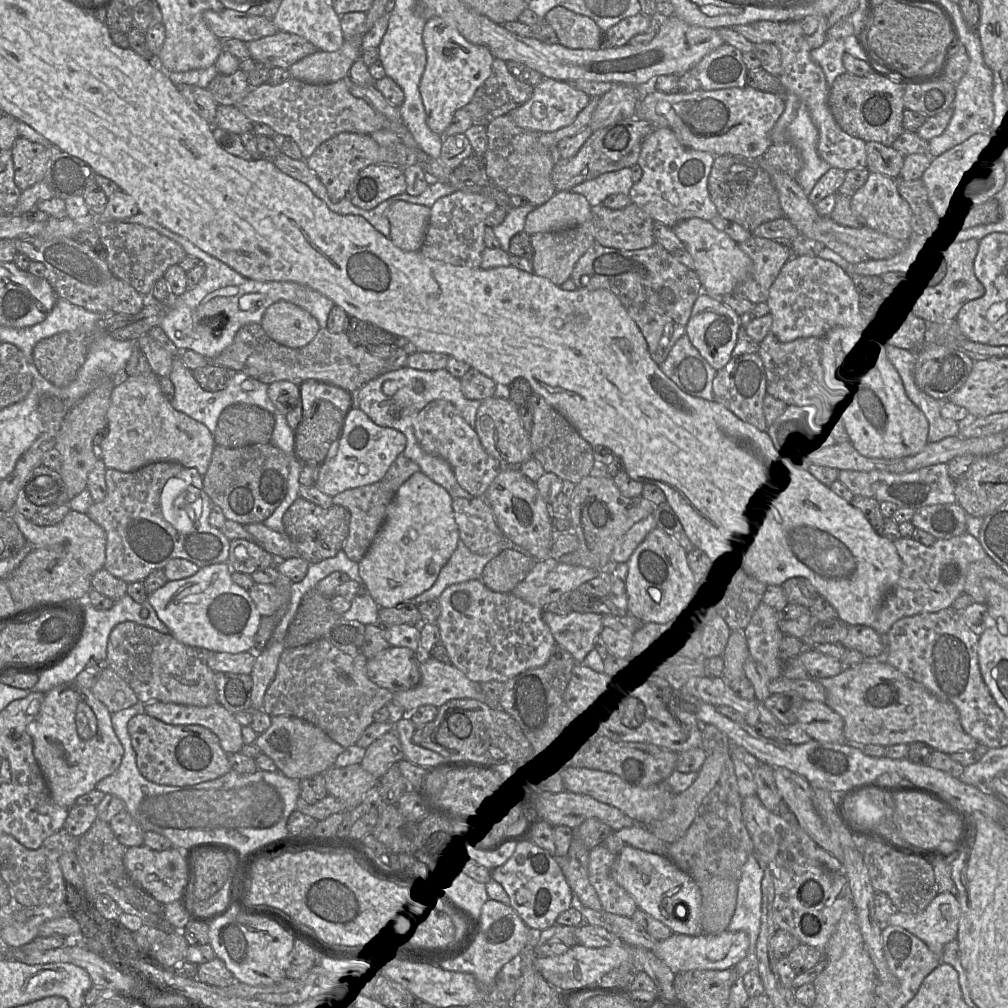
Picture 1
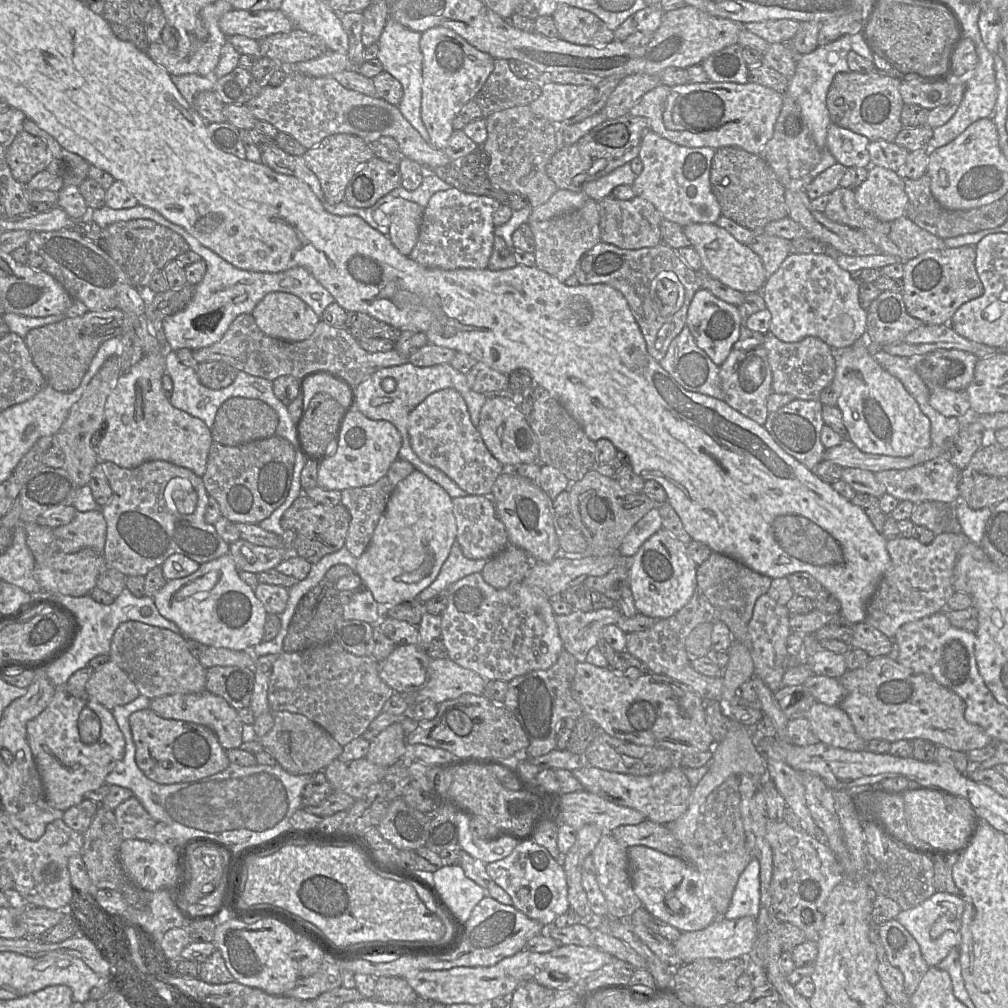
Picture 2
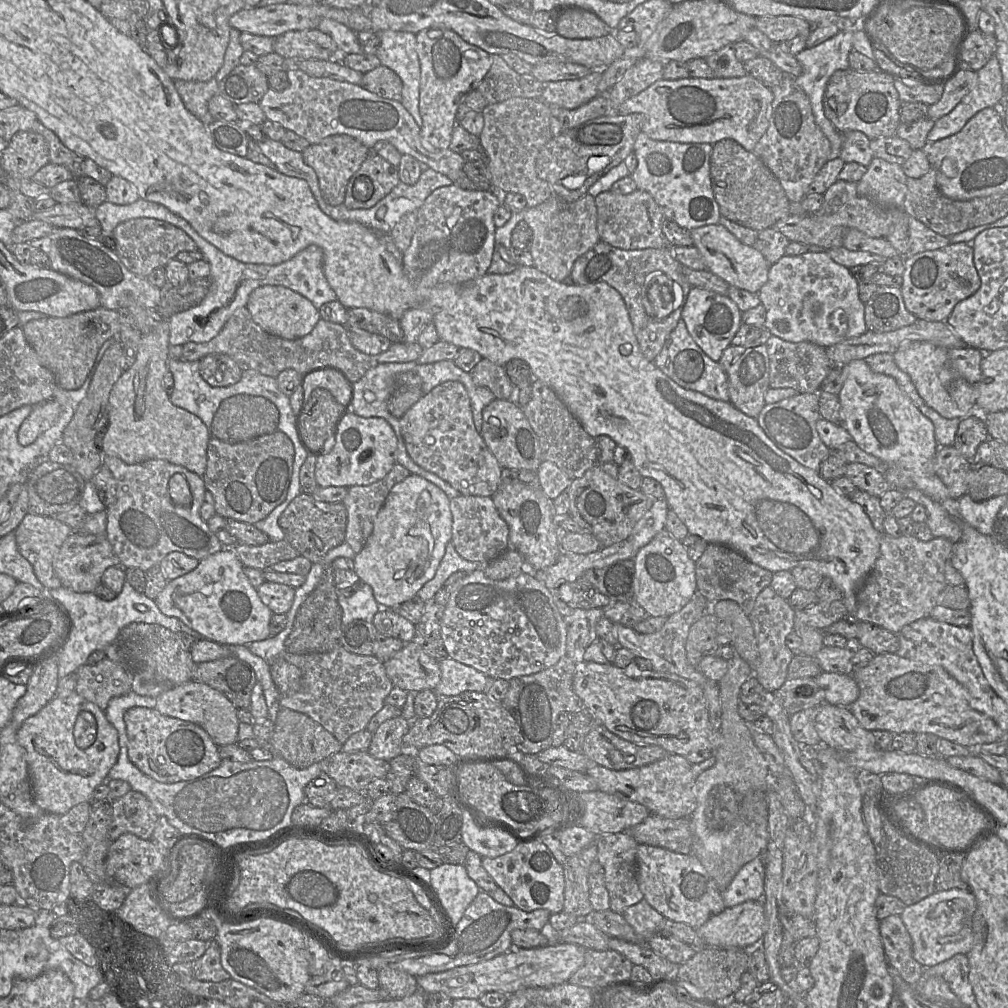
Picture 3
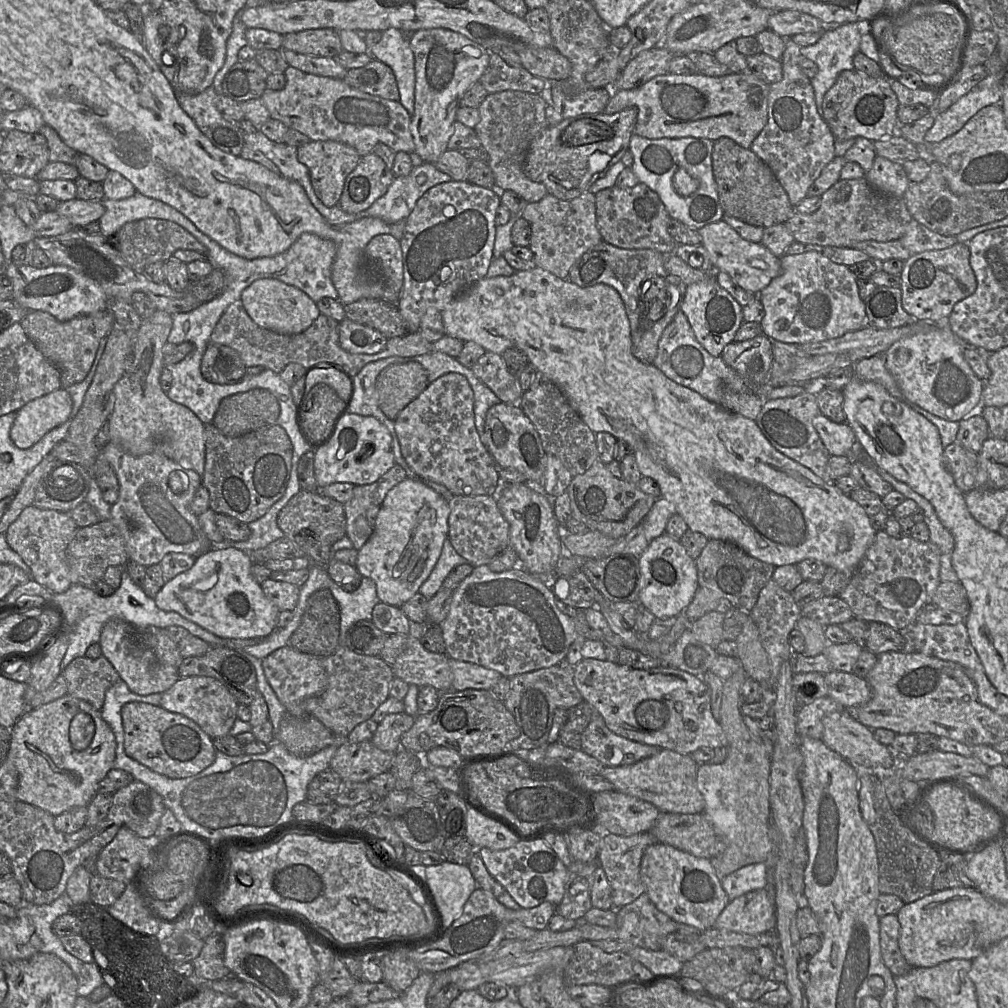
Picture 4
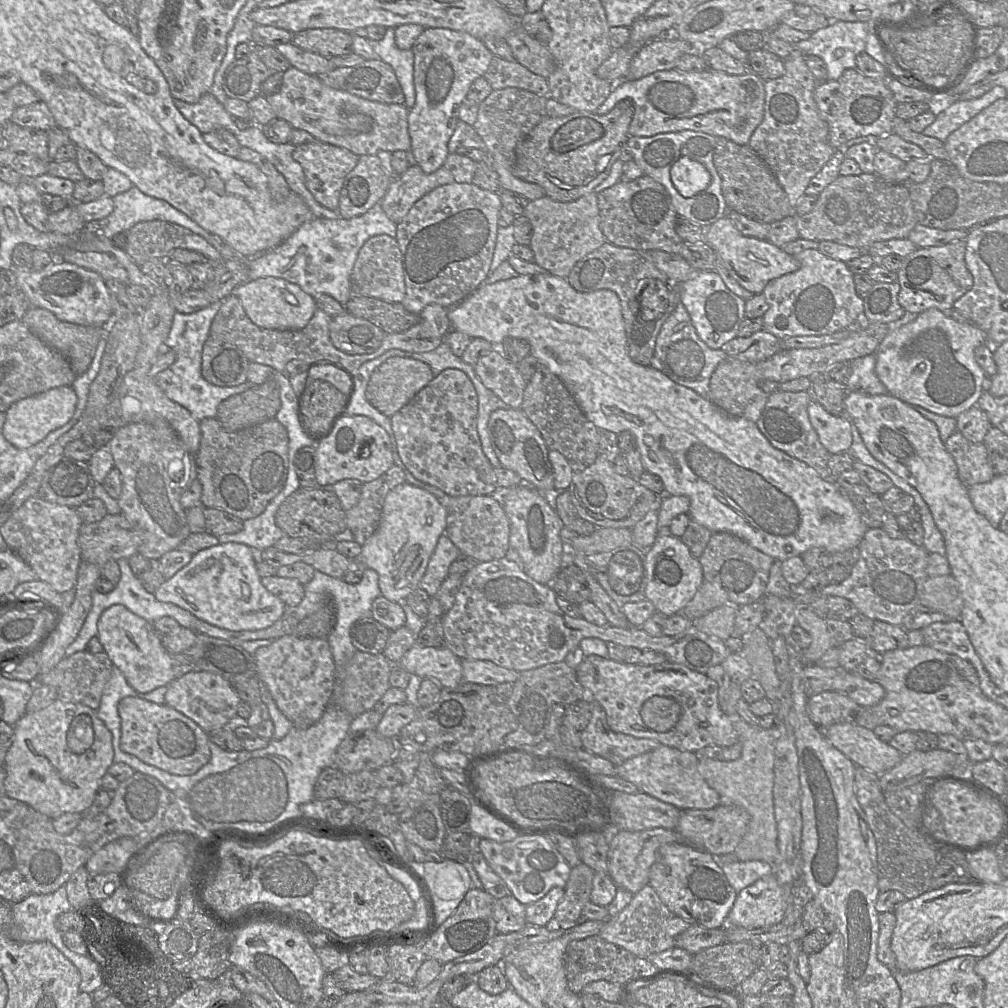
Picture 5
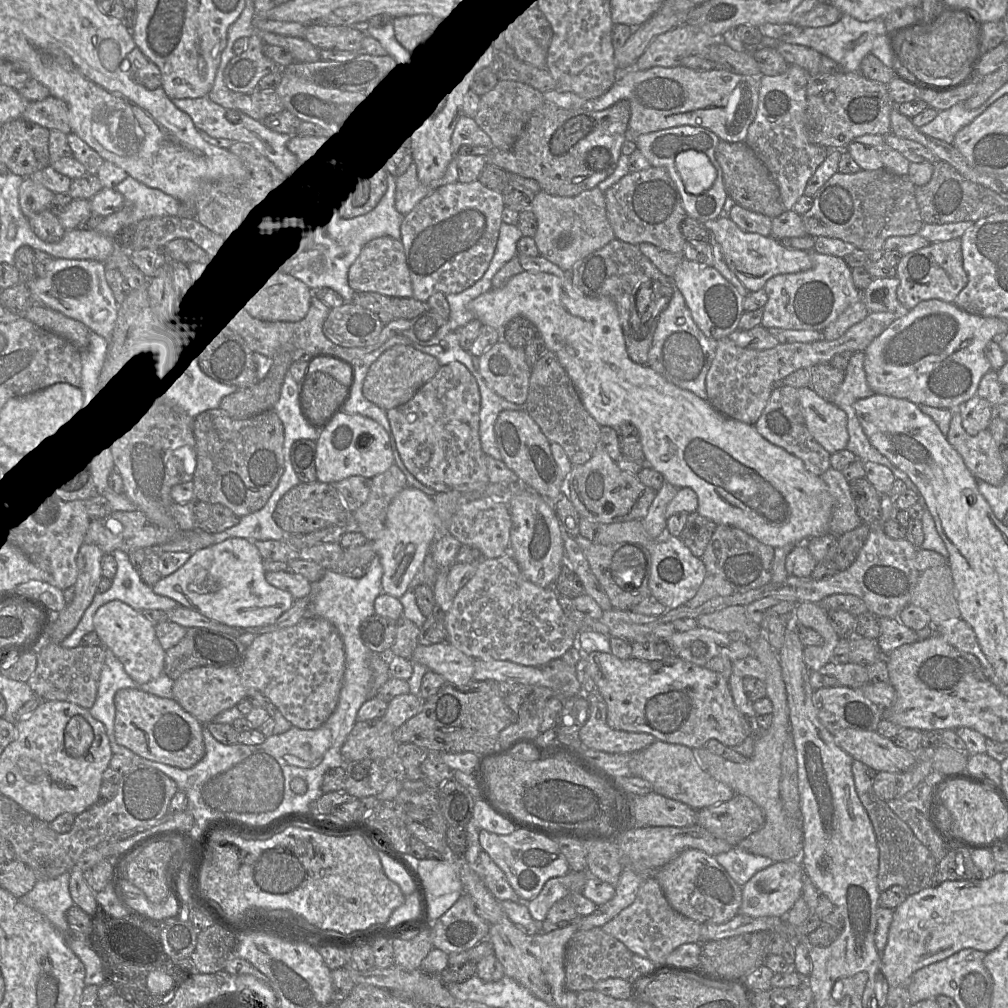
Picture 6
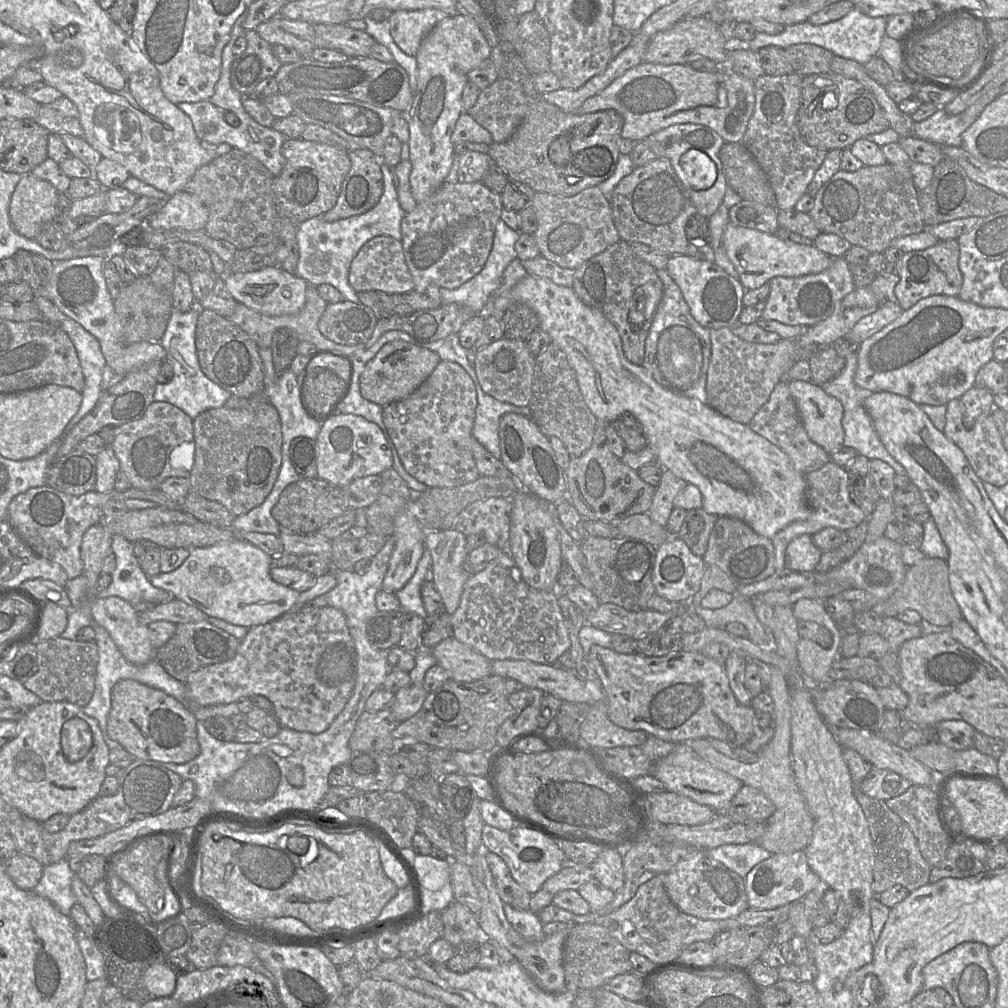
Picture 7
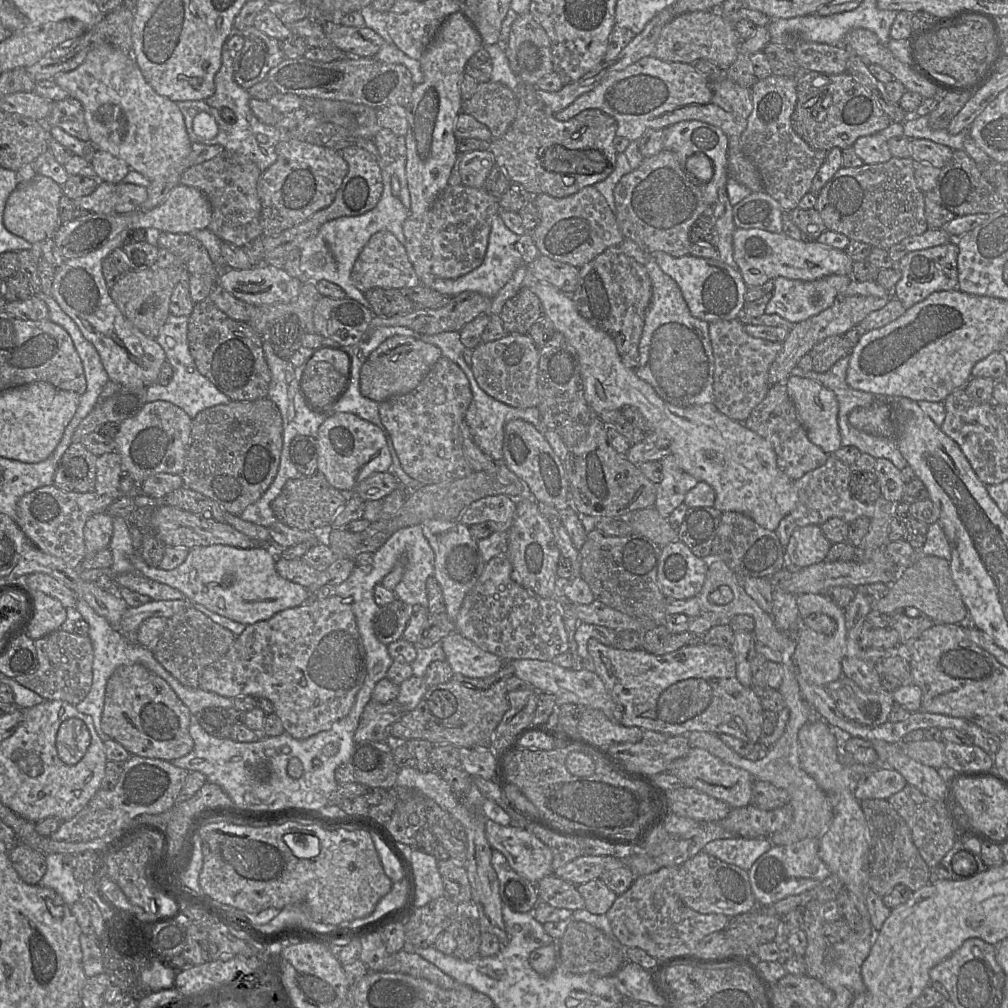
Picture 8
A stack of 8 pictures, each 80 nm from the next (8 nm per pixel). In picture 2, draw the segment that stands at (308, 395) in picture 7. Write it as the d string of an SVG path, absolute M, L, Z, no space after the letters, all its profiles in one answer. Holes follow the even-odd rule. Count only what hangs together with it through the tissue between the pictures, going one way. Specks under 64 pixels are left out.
M327 393L316 394L299 424L301 450L311 457L321 457L333 440L344 407Z

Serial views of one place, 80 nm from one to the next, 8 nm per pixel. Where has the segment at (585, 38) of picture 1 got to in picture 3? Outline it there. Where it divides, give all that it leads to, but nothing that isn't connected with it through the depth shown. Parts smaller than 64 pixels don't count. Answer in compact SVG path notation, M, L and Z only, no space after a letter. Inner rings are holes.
M567 7L555 16L556 33L568 39L592 39L605 36L610 28L593 12Z

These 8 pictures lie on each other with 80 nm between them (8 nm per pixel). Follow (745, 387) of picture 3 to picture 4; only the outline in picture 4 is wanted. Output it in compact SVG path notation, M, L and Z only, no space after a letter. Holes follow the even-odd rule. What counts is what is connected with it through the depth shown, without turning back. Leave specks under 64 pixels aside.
M765 334L730 342L721 354L724 362L740 376L756 384L768 381L772 364L772 340Z

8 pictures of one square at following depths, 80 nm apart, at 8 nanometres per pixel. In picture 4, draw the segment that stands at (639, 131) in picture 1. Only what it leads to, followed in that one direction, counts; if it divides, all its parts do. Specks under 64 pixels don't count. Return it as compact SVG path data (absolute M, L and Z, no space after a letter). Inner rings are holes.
M628 107L613 114L583 114L563 119L557 125L548 126L535 138L528 150L523 167L524 174L534 182L544 184L548 194L560 200L572 200L589 192L592 185L604 177L629 149L637 116L637 108Z

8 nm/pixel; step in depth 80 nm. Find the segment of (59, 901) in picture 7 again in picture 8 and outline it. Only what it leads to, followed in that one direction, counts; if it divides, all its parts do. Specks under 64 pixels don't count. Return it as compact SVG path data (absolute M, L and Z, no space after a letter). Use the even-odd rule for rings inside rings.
M64 854L45 855L46 872L37 885L54 890L67 905L80 899L80 883L76 881L72 868L63 861Z

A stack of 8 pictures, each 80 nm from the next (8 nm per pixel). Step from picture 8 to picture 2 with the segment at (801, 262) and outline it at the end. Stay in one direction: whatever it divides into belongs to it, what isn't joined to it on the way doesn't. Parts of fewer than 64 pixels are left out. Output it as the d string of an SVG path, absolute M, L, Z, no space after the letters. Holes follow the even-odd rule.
M692 223L683 227L684 234L699 254L702 269L723 284L744 294L762 289L767 276L760 257L749 246L738 242L725 229L711 223Z

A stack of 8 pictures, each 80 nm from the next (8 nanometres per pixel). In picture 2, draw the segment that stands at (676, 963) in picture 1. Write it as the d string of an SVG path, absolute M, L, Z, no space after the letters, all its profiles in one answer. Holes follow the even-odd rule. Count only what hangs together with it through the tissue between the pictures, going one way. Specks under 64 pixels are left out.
M745 916L739 919L728 920L723 917L718 918L702 930L682 932L680 937L672 943L682 964L688 964L705 958L725 961L747 956L754 948L756 939L757 926L755 918Z

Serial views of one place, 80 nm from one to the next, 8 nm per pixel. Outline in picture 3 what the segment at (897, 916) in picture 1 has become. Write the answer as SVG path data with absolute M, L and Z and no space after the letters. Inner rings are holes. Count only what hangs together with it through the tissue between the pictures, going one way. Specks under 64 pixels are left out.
M970 890L936 891L920 902L906 906L900 915L907 928L913 948L913 957L924 967L932 967L956 954L967 955L974 945L972 929L977 902Z

